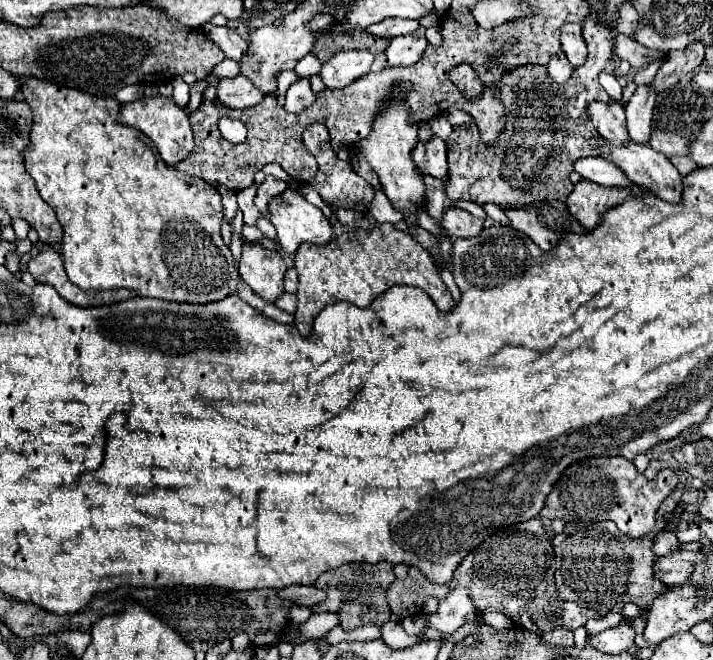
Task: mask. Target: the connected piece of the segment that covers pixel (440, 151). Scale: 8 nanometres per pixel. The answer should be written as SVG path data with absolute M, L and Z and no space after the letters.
M433 136L431 142L417 144L411 156L413 156L413 164L417 166L417 170L421 174L435 176L435 178L439 178L443 182L447 180L447 172L449 172L447 148L445 148L445 142L441 138Z

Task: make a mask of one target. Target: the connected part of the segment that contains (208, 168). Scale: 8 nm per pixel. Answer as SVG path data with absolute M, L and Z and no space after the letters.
M267 94L257 106L239 110L239 120L249 130L247 140L241 142L241 144L231 144L229 140L225 140L219 134L217 120L221 116L225 116L221 112L223 108L225 106L221 106L221 102L217 102L217 104L203 102L189 116L189 122L191 122L191 128L193 128L193 138L195 138L195 148L183 162L179 162L175 166L177 170L199 176L211 186L223 184L229 190L241 190L241 188L251 186L255 172L259 172L269 162L277 162L295 180L309 182L313 178L313 174L317 172L317 162L315 162L313 154L305 148L305 144L301 140L301 134L303 134L307 122L301 120L297 114L287 112L277 102L275 94Z

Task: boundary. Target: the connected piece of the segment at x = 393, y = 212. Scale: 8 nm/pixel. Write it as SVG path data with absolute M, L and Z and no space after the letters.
M381 190L375 192L375 198L373 198L371 206L369 206L369 212L373 214L373 218L375 218L379 224L383 224L383 222L395 224L395 222L399 222L399 220L405 220L405 214L403 214L401 210L393 208L391 202L387 200L387 196L385 196Z

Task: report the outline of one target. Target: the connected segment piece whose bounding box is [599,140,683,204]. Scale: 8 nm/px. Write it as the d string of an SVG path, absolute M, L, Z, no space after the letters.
M603 140L601 148L601 156L611 160L613 164L617 164L633 182L641 184L643 188L651 190L657 198L669 202L669 204L677 204L681 202L681 194L683 194L683 178L677 172L677 168L669 162L669 158L661 152L655 152L649 144L635 144L635 142L627 142L627 146L613 146L609 144L609 140Z

